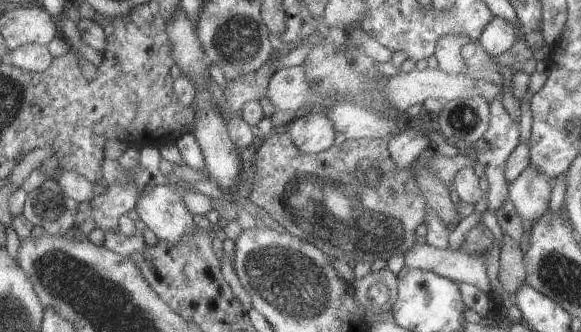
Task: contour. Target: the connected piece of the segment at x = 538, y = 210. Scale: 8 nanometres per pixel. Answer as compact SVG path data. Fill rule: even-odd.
M529 164L509 182L507 198L521 218L533 222L548 211L552 180Z

